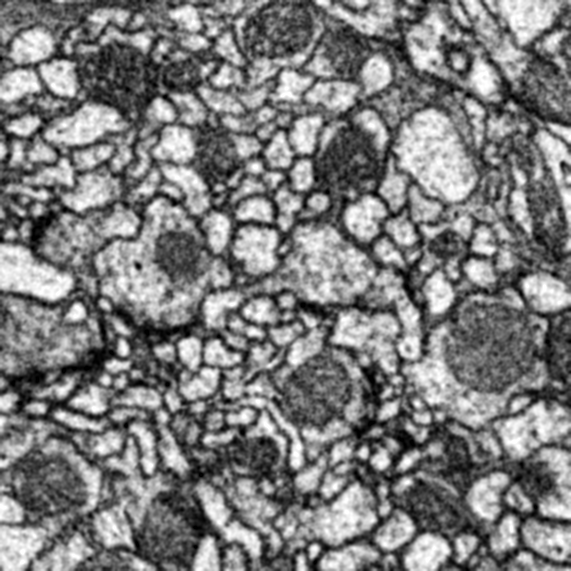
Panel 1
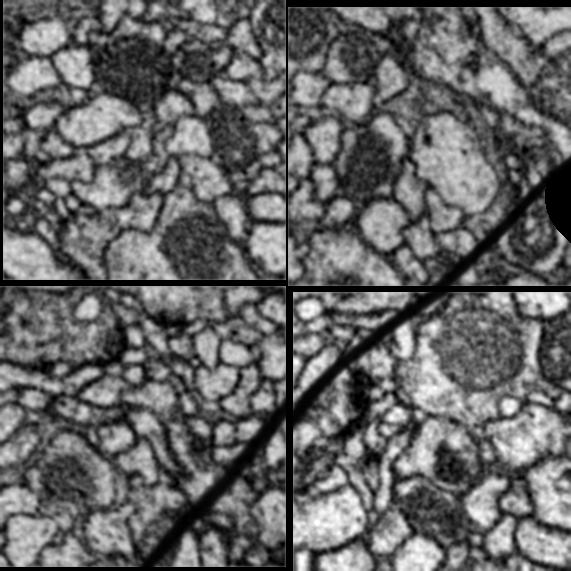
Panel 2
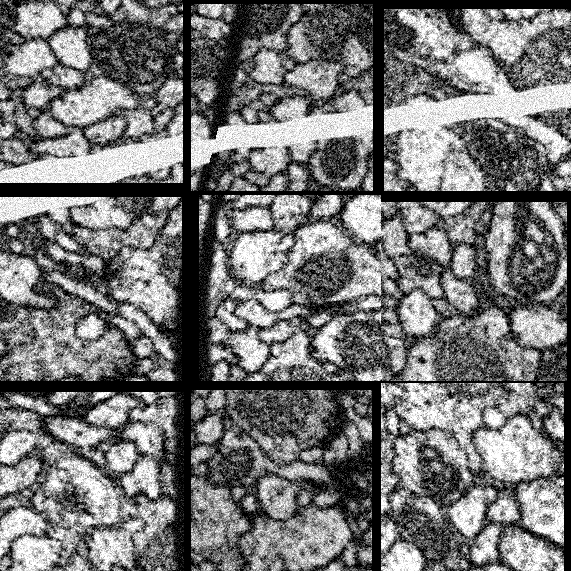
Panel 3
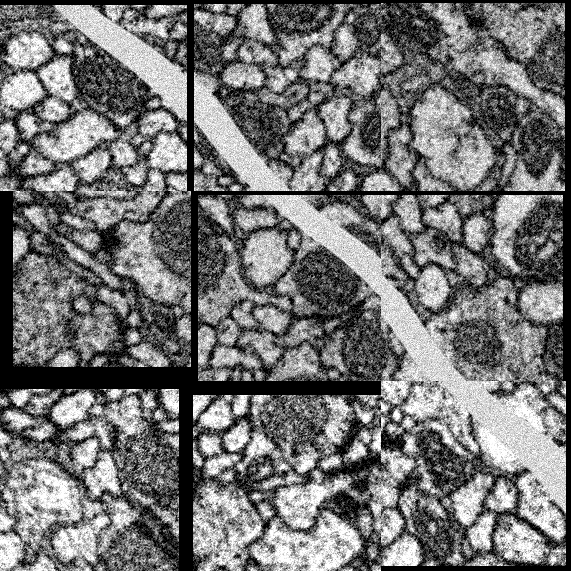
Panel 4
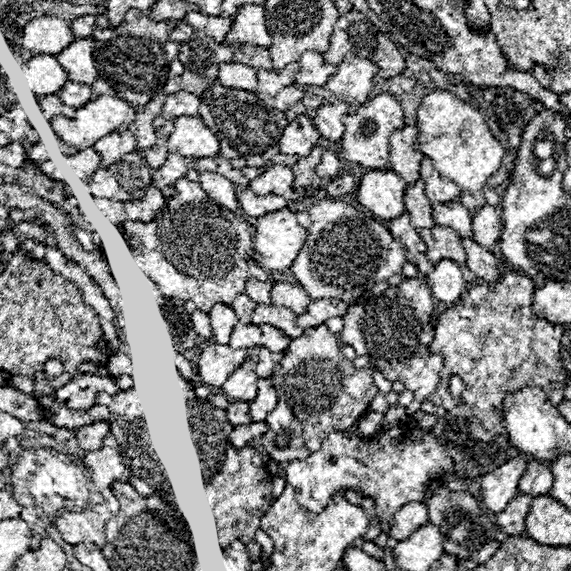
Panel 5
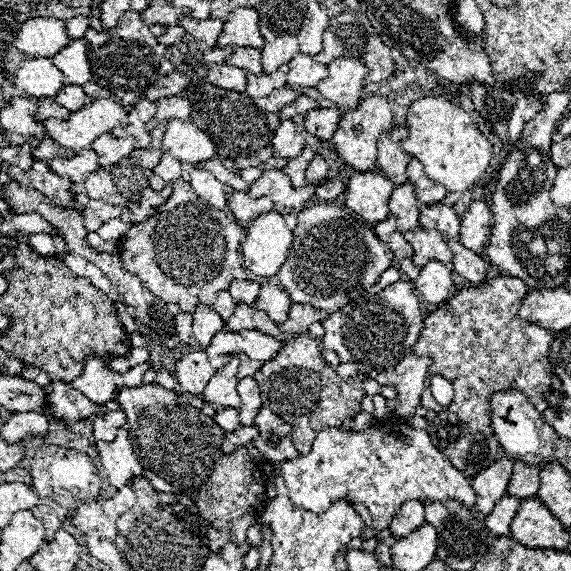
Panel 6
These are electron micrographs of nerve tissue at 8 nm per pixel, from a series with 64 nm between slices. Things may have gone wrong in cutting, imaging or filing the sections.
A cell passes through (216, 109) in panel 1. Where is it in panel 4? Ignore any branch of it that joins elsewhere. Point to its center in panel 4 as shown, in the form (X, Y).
(236, 76)

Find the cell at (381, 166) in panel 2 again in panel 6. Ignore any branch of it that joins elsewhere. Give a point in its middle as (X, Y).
(358, 134)

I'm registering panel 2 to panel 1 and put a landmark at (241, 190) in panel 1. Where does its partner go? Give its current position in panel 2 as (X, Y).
(257, 184)

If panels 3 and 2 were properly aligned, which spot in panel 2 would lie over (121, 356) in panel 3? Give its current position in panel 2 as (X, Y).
(115, 339)

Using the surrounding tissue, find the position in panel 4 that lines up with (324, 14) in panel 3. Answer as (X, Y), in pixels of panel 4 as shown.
(368, 13)

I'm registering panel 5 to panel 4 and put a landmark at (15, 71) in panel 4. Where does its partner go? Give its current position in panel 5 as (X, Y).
(33, 55)

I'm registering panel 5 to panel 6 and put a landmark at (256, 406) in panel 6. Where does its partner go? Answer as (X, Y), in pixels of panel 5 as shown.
(272, 399)

